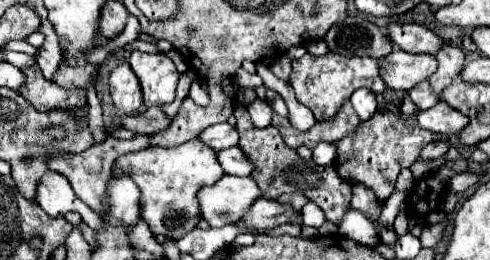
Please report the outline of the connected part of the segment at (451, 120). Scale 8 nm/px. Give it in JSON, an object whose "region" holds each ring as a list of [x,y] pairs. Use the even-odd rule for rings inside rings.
{"region":[[[439,99],[435,107],[417,113],[417,123],[421,129],[441,133],[445,137],[453,137],[469,123],[469,119],[459,111],[451,109],[443,99]]]}

